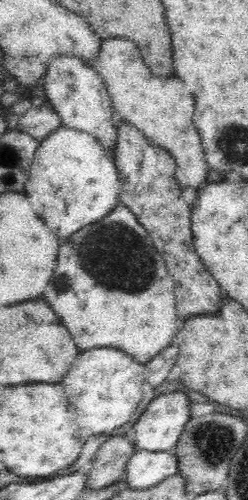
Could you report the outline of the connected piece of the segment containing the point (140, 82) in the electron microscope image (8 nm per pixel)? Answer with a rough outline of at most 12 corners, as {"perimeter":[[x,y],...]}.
{"perimeter":[[104,40],[92,67],[115,118],[176,161],[182,189],[210,166],[194,98],[137,45]]}

